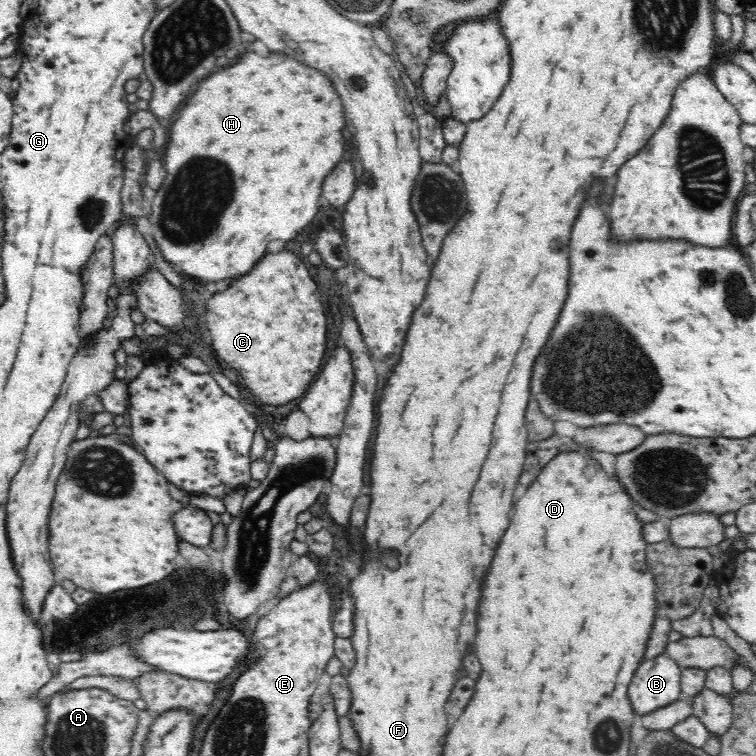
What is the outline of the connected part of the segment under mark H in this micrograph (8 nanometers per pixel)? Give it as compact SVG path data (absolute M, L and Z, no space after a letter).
M248 48L243 50L244 56L234 66L212 74L210 78L202 80L198 94L192 98L192 102L178 112L178 118L174 122L171 132L167 134L168 148L166 148L167 176L162 188L156 191L153 201L148 204L150 233L157 242L158 248L170 264L178 264L179 272L186 272L190 276L196 276L200 280L222 280L228 276L242 276L246 274L266 252L266 244L272 240L292 240L296 238L318 214L318 198L322 196L322 184L326 176L336 168L338 162L344 160L346 150L346 112L340 96L336 94L336 86L332 84L330 76L322 74L316 68L304 66L300 60L292 58L286 52L272 52L268 56L258 56Z

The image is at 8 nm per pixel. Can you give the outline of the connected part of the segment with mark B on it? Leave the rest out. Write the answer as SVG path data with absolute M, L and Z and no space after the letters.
M664 652L658 656L652 658L645 658L636 670L630 684L630 698L632 698L632 704L634 704L634 710L636 713L645 715L650 712L654 712L660 708L676 702L683 698L682 689L680 688L680 682L682 682L682 669L680 665L672 659L668 653Z

